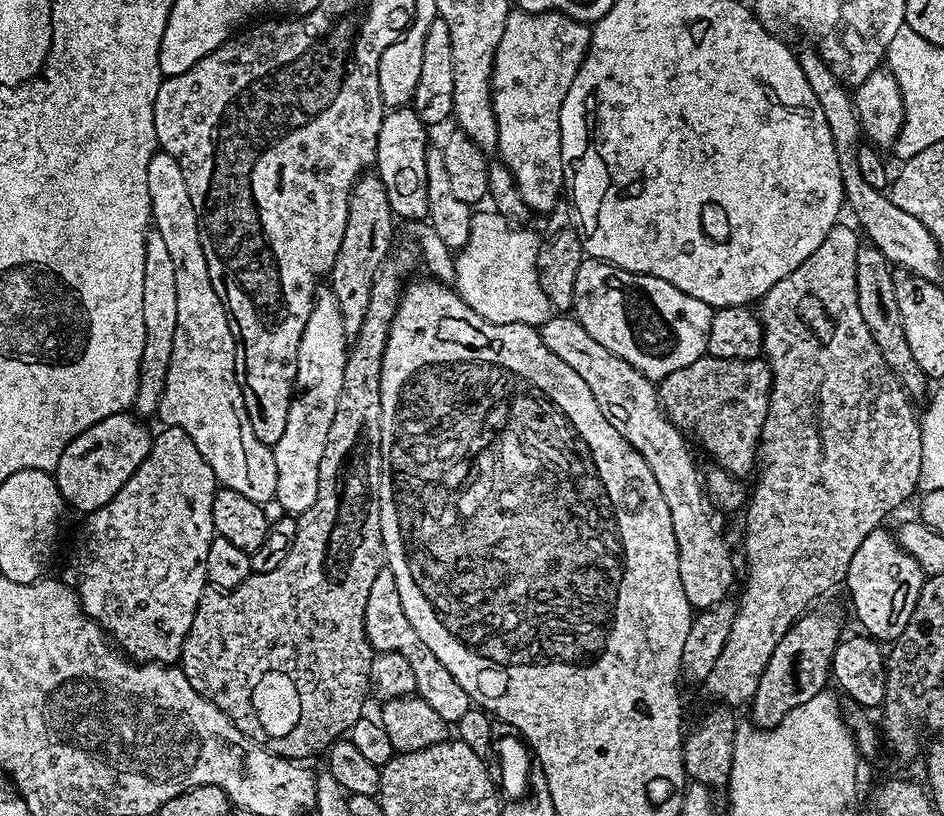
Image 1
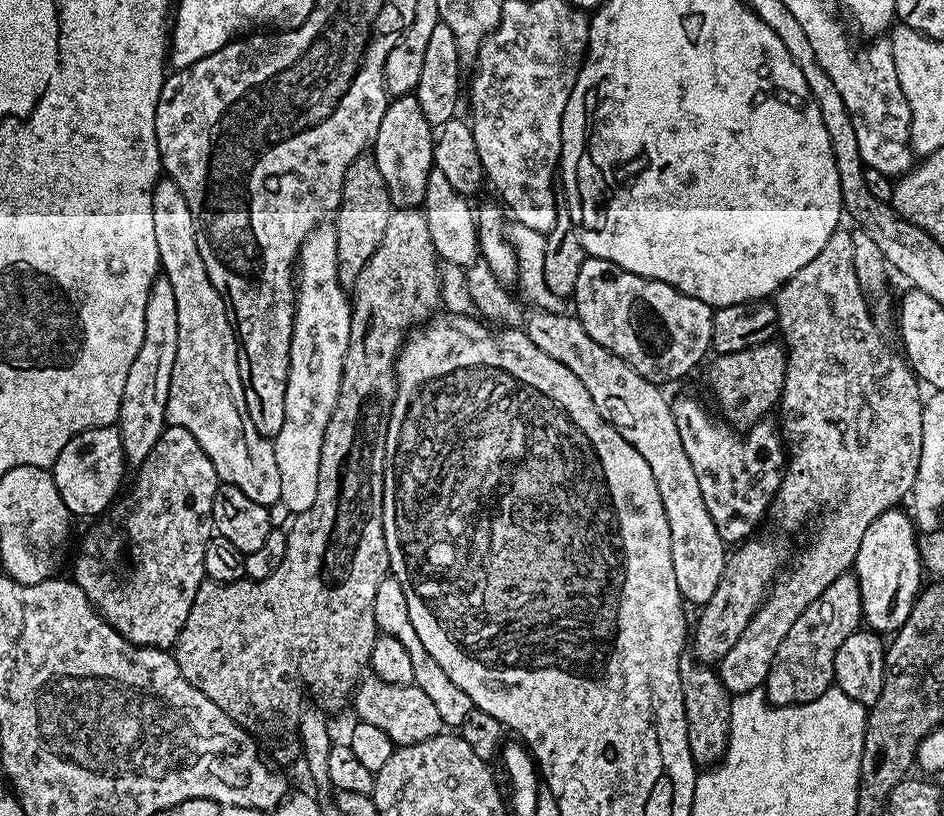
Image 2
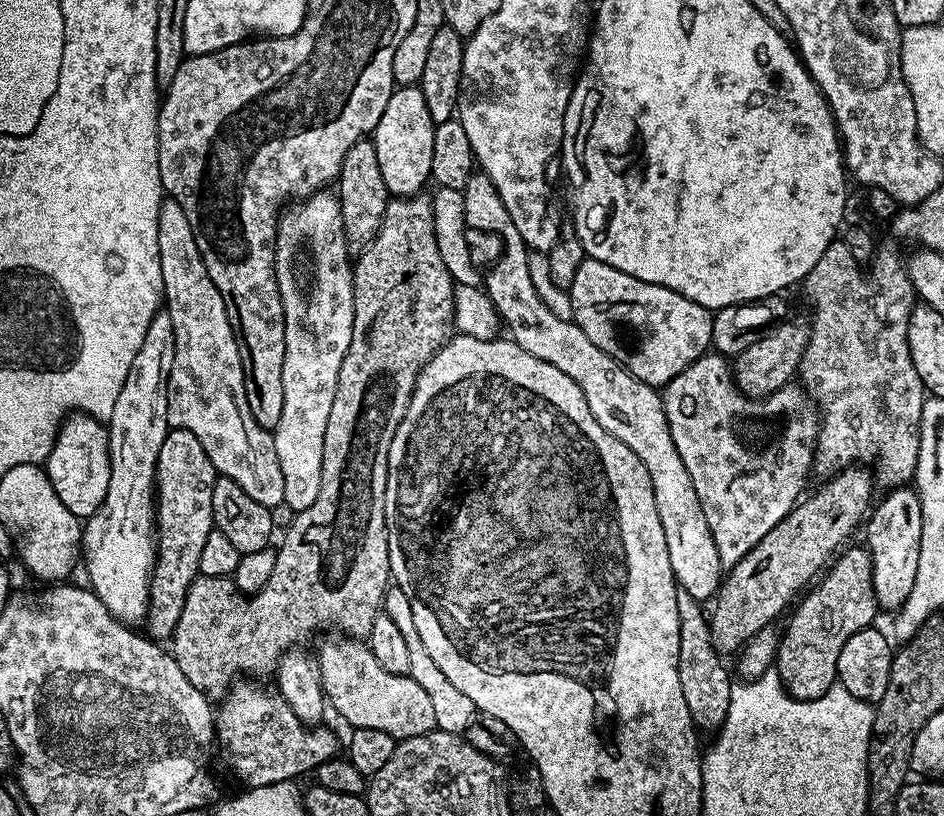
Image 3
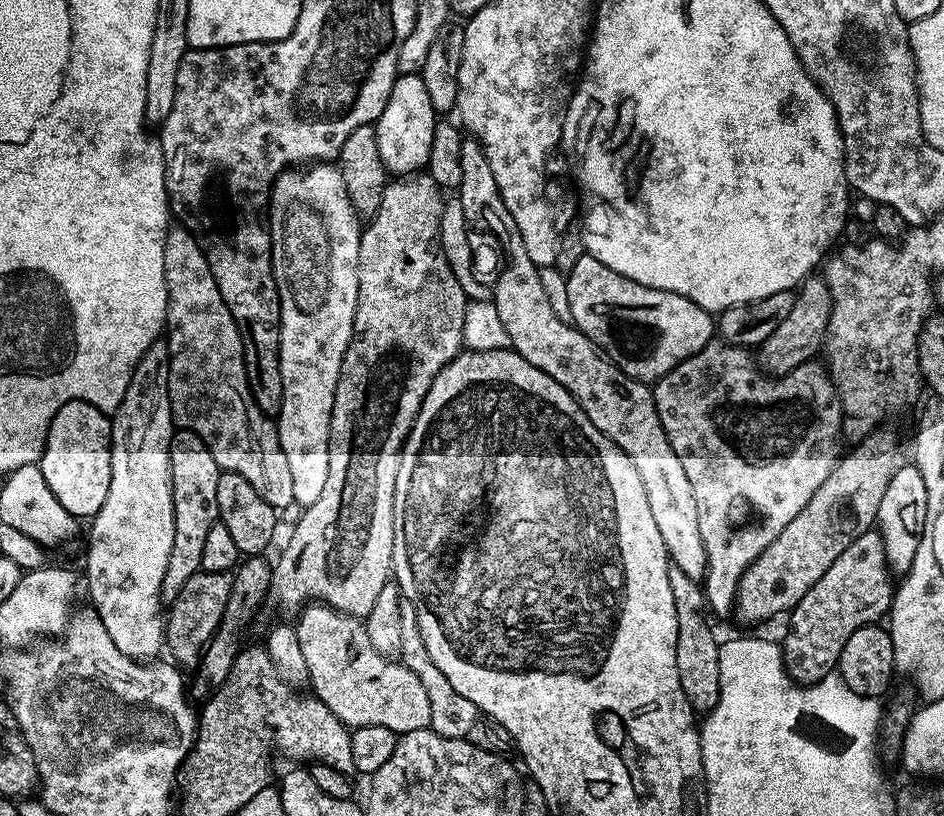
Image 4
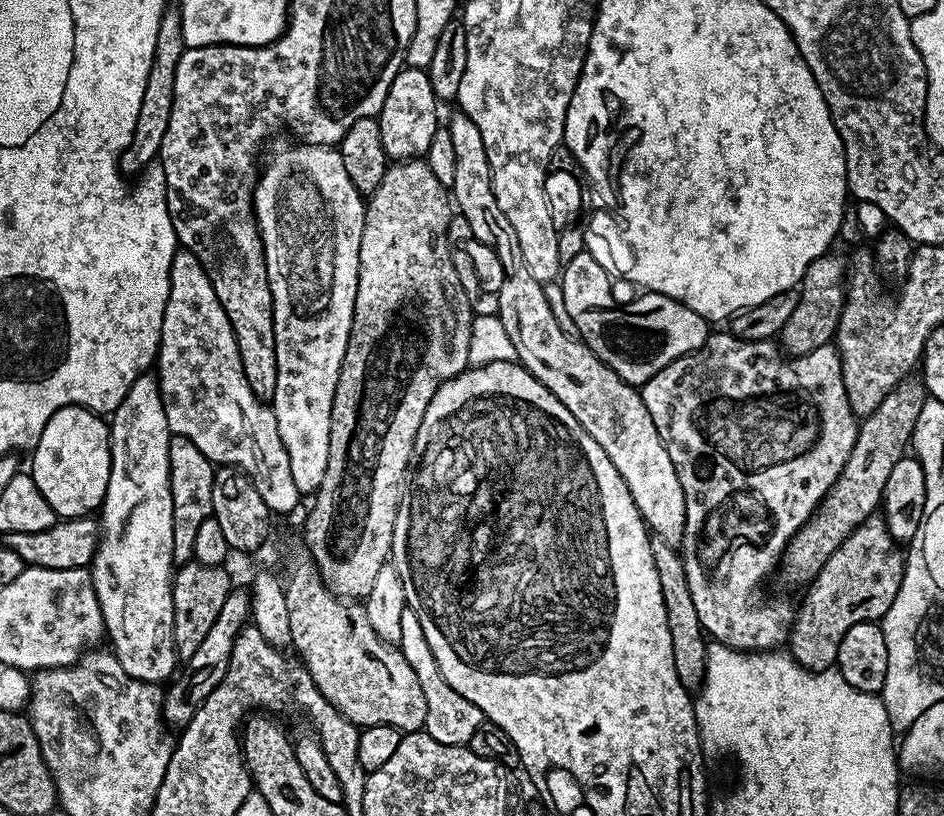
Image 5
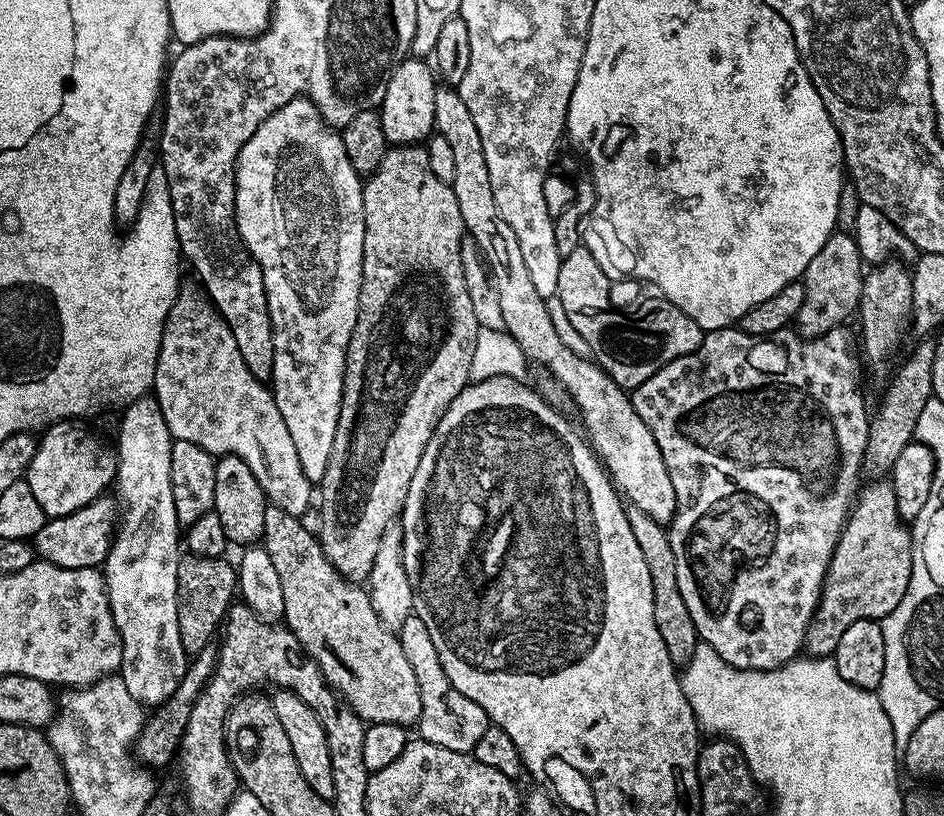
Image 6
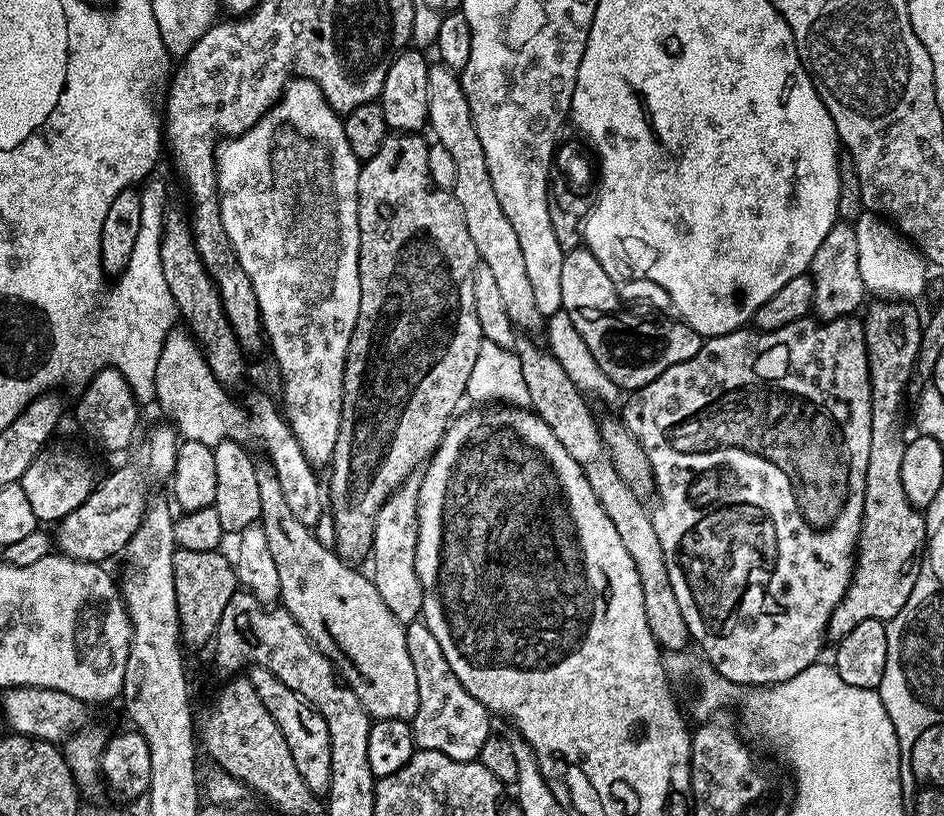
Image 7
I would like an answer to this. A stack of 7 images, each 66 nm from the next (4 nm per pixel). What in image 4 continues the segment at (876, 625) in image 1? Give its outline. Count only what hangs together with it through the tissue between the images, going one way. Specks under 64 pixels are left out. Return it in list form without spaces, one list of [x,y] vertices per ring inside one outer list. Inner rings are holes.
[[[904,462],[897,468],[890,484],[878,505],[875,527],[878,529],[889,569],[893,573],[903,574],[910,570],[914,562],[914,554],[920,545],[926,522],[926,482],[922,482],[922,474],[915,463]]]

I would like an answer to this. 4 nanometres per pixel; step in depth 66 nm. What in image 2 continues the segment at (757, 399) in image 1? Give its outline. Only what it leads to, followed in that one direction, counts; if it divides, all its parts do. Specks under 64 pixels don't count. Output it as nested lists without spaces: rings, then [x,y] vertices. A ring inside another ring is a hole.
[[[769,342],[737,352],[721,352],[708,368],[708,388],[720,403],[719,415],[737,430],[747,430],[780,403],[786,374],[786,349],[783,343]]]

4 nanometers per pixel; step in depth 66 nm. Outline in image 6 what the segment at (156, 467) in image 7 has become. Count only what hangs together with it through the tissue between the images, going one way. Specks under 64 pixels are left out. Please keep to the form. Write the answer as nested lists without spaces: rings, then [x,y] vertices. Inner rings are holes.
[[[111,495],[100,496],[65,516],[45,519],[42,530],[34,537],[34,547],[41,561],[70,570],[79,568],[99,569],[108,557],[112,538],[118,527],[118,504]]]

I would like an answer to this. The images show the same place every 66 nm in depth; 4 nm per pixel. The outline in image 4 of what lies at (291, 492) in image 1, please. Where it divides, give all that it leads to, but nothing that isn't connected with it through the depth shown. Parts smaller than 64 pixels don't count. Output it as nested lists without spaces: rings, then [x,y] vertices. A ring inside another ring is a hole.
[[[316,162],[299,170],[282,172],[273,182],[266,205],[266,227],[272,238],[272,273],[280,299],[282,402],[278,413],[278,431],[282,454],[286,454],[286,463],[290,466],[293,501],[306,510],[321,496],[326,470],[330,470],[330,418],[342,358],[352,340],[358,302],[356,263],[360,253],[362,222],[350,202],[350,194],[346,194],[346,182],[342,182],[339,167],[332,162]]]

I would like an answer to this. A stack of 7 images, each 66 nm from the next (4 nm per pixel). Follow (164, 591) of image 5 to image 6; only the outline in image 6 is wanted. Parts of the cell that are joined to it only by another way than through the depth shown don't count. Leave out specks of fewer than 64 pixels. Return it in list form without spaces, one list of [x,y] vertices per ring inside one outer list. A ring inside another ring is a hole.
[[[155,395],[139,396],[136,400],[131,401],[123,409],[123,412],[124,414],[120,418],[120,433],[117,434],[116,440],[114,439],[114,451],[116,453],[114,492],[122,505],[122,519],[119,521],[116,535],[112,538],[112,545],[108,551],[108,557],[103,562],[102,571],[104,573],[104,585],[108,591],[110,610],[114,614],[114,624],[118,626],[118,634],[122,638],[122,662],[118,675],[126,682],[126,690],[130,690],[132,697],[142,706],[149,706],[148,704],[159,706],[172,697],[174,690],[178,690],[182,678],[188,672],[190,663],[189,653],[185,652],[182,646],[182,637],[178,635],[178,598],[176,595],[178,594],[178,562],[182,555],[182,526],[178,522],[178,514],[174,510],[174,490],[170,482],[170,450],[172,449],[173,439],[166,426],[166,418],[162,418],[162,410],[158,406]]]

